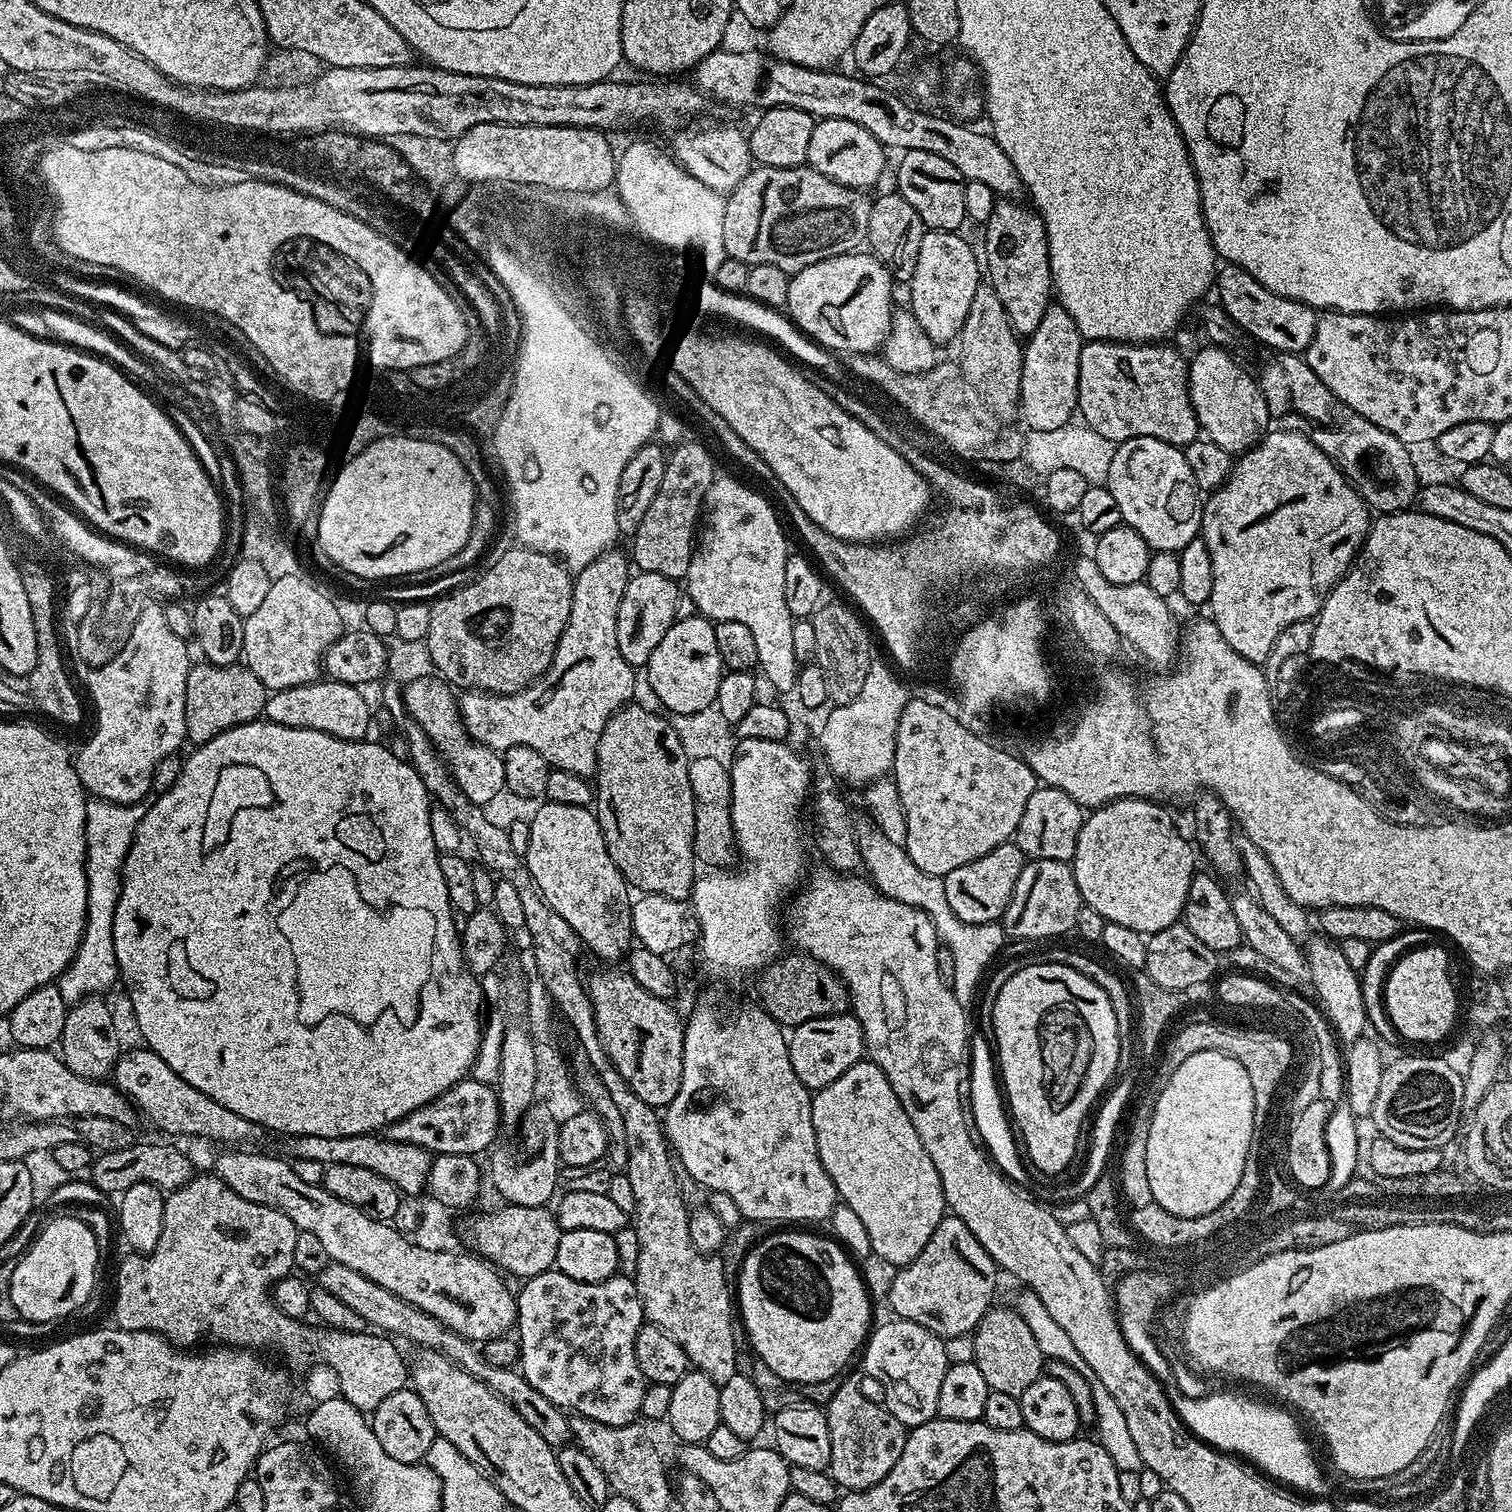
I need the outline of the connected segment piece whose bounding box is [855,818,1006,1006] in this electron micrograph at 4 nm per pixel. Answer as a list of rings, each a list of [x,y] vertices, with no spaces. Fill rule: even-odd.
[[[869,818],[857,819],[855,821],[855,835],[858,850],[861,852],[863,860],[863,869],[868,870],[868,873],[866,873],[867,879],[875,884],[876,891],[886,898],[894,898],[894,902],[906,902],[906,906],[914,906],[925,912],[930,918],[930,922],[936,927],[937,941],[943,947],[948,948],[951,956],[954,957],[954,982],[950,986],[952,992],[956,995],[960,1004],[971,1005],[982,981],[985,979],[986,973],[993,967],[994,961],[992,959],[999,954],[1000,947],[1006,943],[1003,923],[971,924],[970,922],[962,922],[962,918],[958,918],[954,914],[954,910],[950,910],[950,902],[946,902],[944,877],[926,874],[922,870],[918,870],[918,866],[914,866],[914,862],[910,862],[910,854],[904,849],[904,846],[890,842],[873,820]]]

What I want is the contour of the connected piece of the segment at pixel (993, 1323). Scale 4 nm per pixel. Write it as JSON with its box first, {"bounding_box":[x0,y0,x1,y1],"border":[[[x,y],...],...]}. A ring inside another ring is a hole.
{"bounding_box":[971,1307,1046,1397],"border":[[[1015,1307],[989,1308],[978,1323],[971,1337],[972,1359],[982,1370],[982,1378],[986,1378],[989,1389],[998,1394],[1014,1394],[1020,1397],[1028,1387],[1040,1379],[1046,1368],[1046,1358],[1042,1350],[1038,1350],[1038,1338],[1030,1326],[1026,1326],[1026,1318]]]}

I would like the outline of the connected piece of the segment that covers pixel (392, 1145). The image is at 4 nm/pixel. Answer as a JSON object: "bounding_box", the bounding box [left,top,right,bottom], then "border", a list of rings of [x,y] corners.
{"bounding_box":[287,1134,433,1196],"border":[[[358,1134],[342,1138],[322,1138],[321,1136],[287,1137],[287,1155],[292,1158],[330,1164],[349,1164],[362,1166],[366,1170],[374,1170],[374,1174],[382,1174],[386,1182],[394,1182],[397,1190],[405,1196],[417,1196],[427,1189],[428,1176],[431,1174],[433,1153],[422,1146],[414,1146],[406,1142],[394,1142],[380,1134]]]}

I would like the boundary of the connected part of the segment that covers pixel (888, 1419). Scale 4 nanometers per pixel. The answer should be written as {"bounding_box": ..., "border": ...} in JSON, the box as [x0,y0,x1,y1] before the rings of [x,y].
{"bounding_box":[826,1379,909,1492],"border":[[[841,1379],[834,1398],[826,1405],[830,1426],[830,1462],[827,1471],[841,1489],[864,1492],[870,1486],[882,1482],[894,1462],[902,1458],[902,1446],[906,1446],[909,1429],[905,1428],[883,1403],[871,1400],[860,1389],[856,1380]]]}

